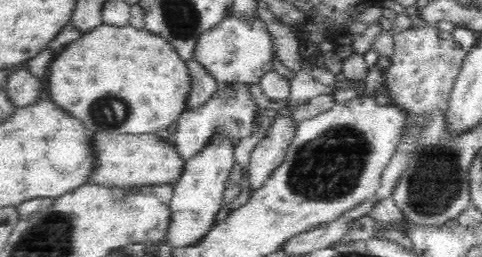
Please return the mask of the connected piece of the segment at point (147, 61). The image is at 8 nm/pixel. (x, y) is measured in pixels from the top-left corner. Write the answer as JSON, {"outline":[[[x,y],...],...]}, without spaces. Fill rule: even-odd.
{"outline":[[[103,23],[70,43],[51,62],[48,97],[88,129],[120,129],[120,134],[155,134],[159,130],[164,133],[188,108],[192,85],[187,64],[170,42],[146,28],[130,27],[129,23],[122,27]]]}

